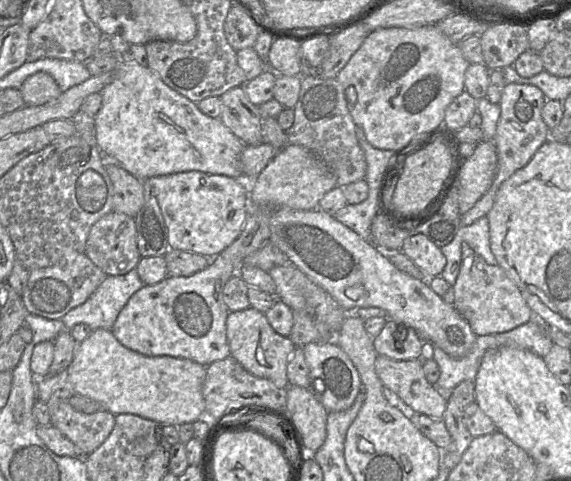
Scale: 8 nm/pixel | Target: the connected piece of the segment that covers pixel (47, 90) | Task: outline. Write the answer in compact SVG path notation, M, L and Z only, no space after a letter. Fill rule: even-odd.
M43 71L27 77L19 90L26 106L44 105L62 93L54 78Z

